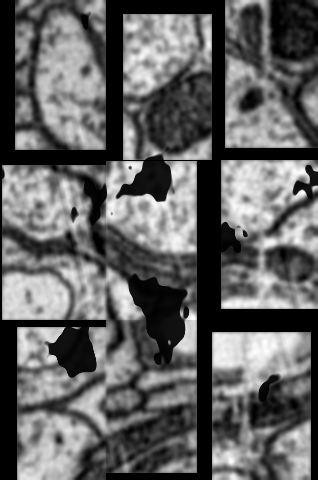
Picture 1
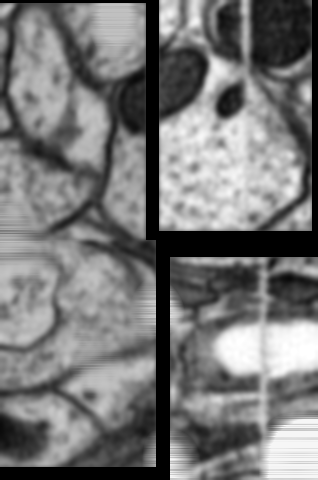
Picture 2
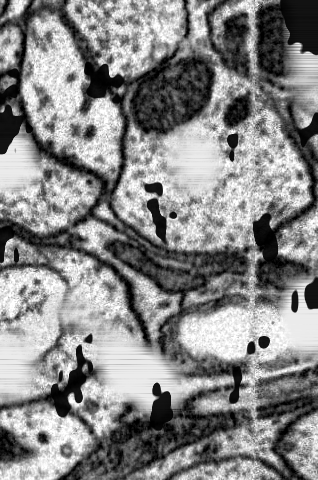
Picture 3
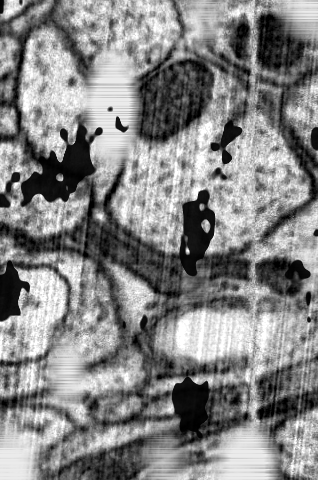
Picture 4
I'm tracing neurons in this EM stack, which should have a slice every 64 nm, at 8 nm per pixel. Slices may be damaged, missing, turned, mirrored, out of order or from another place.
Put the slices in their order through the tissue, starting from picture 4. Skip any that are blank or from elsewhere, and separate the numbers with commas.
4, 1, 3, 2

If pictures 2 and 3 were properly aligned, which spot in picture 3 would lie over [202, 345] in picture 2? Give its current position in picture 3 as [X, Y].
[192, 329]

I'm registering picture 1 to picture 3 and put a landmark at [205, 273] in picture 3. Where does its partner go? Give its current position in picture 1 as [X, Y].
[190, 274]

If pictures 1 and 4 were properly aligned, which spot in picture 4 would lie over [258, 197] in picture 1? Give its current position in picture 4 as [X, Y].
[250, 208]

